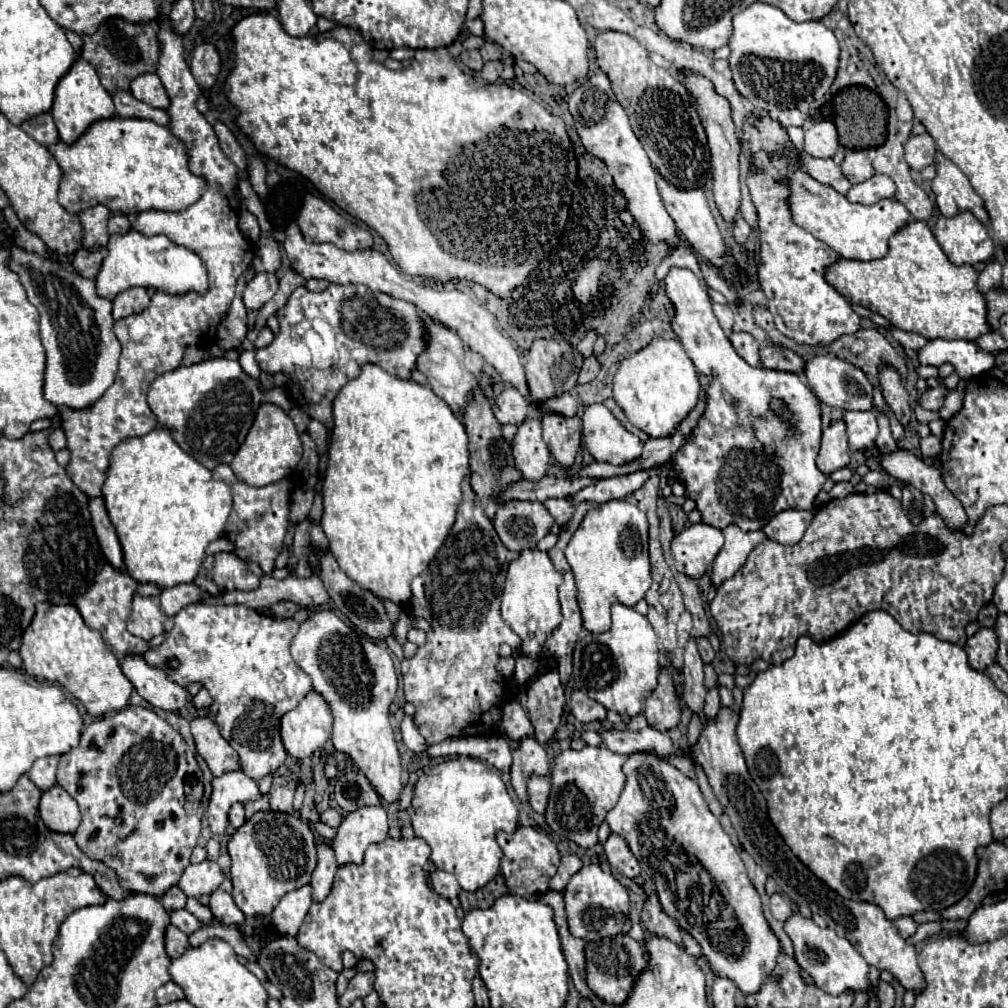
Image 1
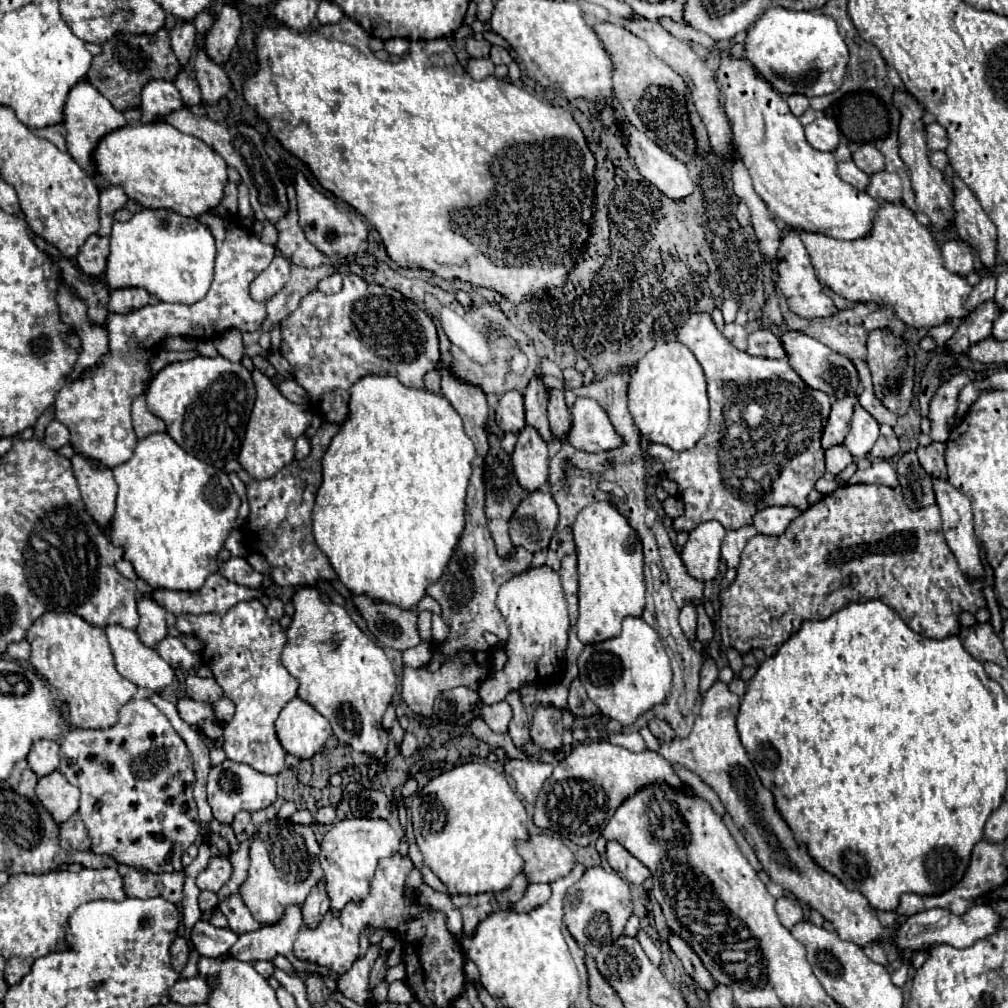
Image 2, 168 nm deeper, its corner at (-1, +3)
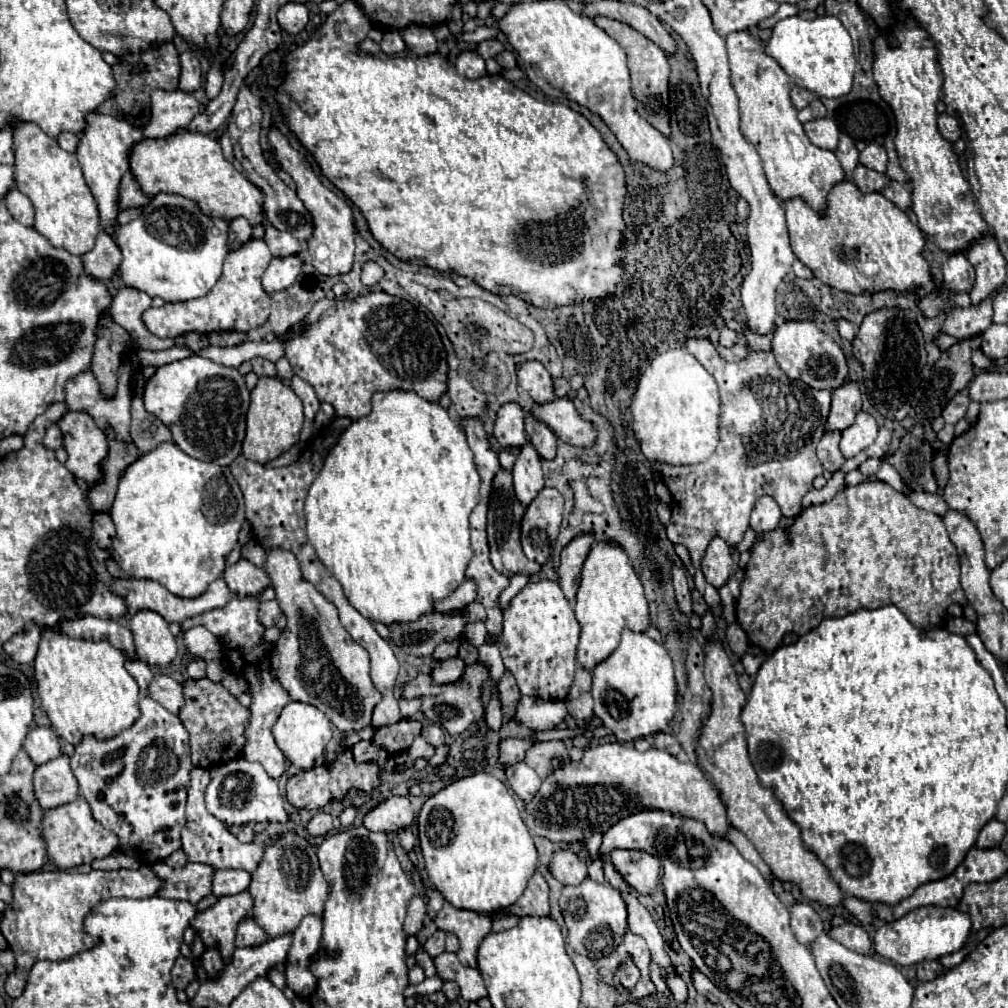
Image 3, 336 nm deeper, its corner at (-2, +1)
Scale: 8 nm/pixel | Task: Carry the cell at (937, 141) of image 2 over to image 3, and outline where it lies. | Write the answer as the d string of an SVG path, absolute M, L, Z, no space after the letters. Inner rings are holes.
M939 115L937 119L937 127L939 127L939 133L943 139L947 139L949 143L955 143L959 137L961 137L961 127L959 127L959 121L951 115Z

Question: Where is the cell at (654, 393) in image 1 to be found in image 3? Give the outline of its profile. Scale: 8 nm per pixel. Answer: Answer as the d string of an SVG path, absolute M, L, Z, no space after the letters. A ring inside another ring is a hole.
M669 349L657 355L639 377L633 401L633 431L649 461L669 465L695 465L705 461L717 447L719 391L715 379L685 349Z

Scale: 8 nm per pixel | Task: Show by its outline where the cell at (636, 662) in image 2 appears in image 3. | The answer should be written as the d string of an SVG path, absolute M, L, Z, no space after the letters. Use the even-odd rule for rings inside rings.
M625 629L619 647L607 659L597 663L591 673L595 717L599 717L619 741L635 741L639 737L663 731L673 719L677 705L673 663L665 647L647 637L645 633Z

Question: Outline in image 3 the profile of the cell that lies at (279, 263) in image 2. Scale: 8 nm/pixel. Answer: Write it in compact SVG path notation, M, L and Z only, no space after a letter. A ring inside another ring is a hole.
M299 255L273 259L261 279L263 289L267 293L275 293L275 291L283 291L283 289L291 287L293 281L297 279L297 275L301 273L301 265L303 265L303 261Z

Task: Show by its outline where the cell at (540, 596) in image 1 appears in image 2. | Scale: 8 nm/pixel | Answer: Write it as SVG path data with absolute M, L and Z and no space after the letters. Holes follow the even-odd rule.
M546 565L538 569L528 569L510 579L508 583L504 583L498 591L496 605L506 619L510 637L504 643L504 653L508 657L504 669L492 673L478 687L482 701L488 705L504 701L508 691L516 691L528 683L536 685L552 677L566 655L568 633L570 633L570 619L560 585L560 575Z

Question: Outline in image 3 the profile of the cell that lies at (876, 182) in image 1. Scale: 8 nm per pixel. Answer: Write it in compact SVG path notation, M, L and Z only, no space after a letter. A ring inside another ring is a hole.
M889 181L889 185L885 185L885 189L881 191L881 195L885 199L893 201L903 211L909 209L909 205L911 205L911 191L909 191L909 187L905 187L905 185L897 183L897 181Z

